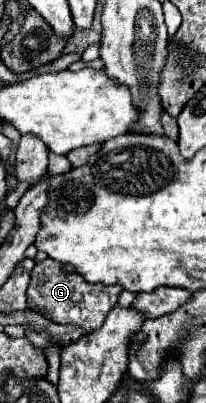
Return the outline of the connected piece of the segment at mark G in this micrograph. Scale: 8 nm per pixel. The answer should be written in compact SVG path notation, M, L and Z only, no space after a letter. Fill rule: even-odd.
M46 258L34 266L30 272L30 284L28 284L28 308L36 312L44 312L48 318L52 318L58 324L74 324L84 328L86 332L98 330L108 312L116 306L118 296L122 288L120 286L104 286L104 284L88 284L78 276L78 272L62 272L54 260Z

